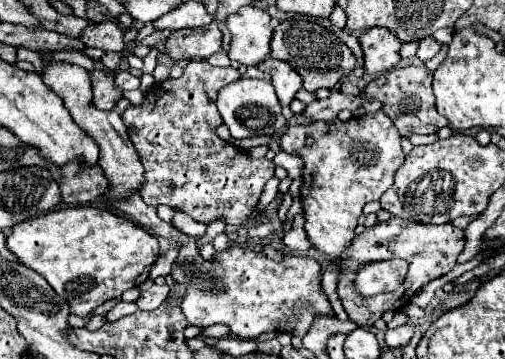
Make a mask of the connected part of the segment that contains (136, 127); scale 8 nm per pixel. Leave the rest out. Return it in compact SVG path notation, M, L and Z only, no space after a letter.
M205 60L190 61L183 69L181 78L177 80L167 78L165 82L153 84L149 92L143 96L141 104L137 106L129 104L125 108L123 122L145 166L145 184L141 190L143 202L147 202L149 206L159 206L159 204L171 206L203 224L209 224L213 220L223 220L225 224L249 226L263 218L263 214L257 208L259 196L265 188L265 182L273 176L275 164L267 158L251 158L247 152L221 140L215 134L215 128L223 124L221 114L217 112L215 106L215 98L225 84L231 84L239 78L241 74L231 66L212 66Z

